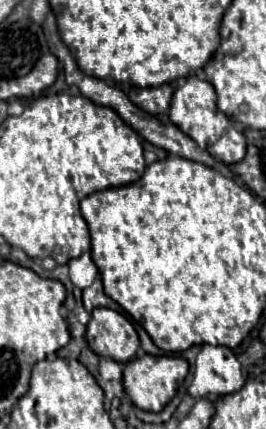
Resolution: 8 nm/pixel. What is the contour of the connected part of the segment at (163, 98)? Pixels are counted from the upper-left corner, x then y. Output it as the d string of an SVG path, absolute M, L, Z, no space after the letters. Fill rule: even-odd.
M165 83L161 87L147 87L147 89L133 87L129 91L131 101L135 105L139 105L143 111L151 113L151 115L157 115L157 113L167 111L167 105L171 101L171 95L173 95L173 87L169 83Z

